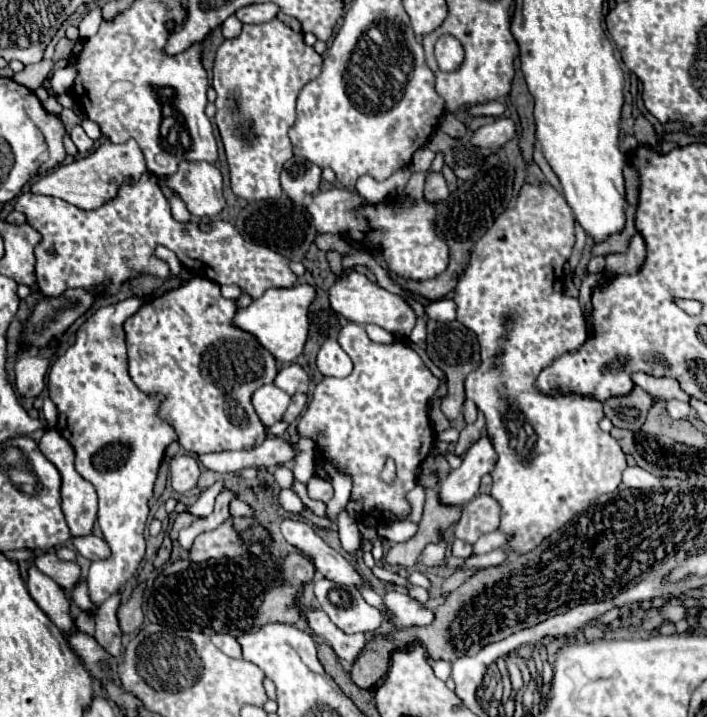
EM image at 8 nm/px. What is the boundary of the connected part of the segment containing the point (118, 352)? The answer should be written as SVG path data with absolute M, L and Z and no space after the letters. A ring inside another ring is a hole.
M131 296L117 304L99 308L81 324L75 344L59 356L47 376L49 398L59 410L57 430L75 450L75 468L89 480L99 496L97 522L111 556L91 562L87 584L95 604L117 592L137 570L143 554L143 530L149 514L149 498L165 448L177 440L173 424L159 418L163 398L141 392L131 376L127 362L127 344L123 324L139 308L141 300Z

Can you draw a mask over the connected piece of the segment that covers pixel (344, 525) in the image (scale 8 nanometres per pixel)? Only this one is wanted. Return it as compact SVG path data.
M345 510L339 514L339 520L337 520L337 530L339 530L339 540L341 540L341 546L345 552L349 552L351 556L357 554L359 546L361 546L361 532L357 528L357 522L355 518L351 518Z

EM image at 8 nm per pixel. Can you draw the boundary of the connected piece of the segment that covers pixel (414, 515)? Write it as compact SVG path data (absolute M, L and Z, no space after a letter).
M421 482L407 494L407 500L411 504L411 514L407 514L403 520L411 520L411 522L419 522L421 520L421 512L423 512L423 504L425 504L425 486L421 486Z

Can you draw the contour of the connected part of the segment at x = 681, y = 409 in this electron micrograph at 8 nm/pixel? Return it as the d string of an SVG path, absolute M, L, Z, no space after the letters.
M667 400L667 406L665 406L665 410L667 410L667 414L669 414L669 418L671 418L671 420L681 420L681 418L685 418L685 416L689 414L691 406L689 406L689 404L685 404L685 402Z

